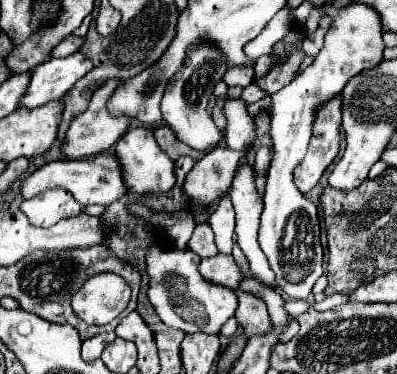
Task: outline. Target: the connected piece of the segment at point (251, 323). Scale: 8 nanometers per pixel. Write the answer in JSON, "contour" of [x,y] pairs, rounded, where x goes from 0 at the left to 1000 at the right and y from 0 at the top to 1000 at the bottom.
{"contour":[[[592,770],[602,818],[597,818],[597,845],[617,845],[617,861],[607,861],[607,872],[617,872],[617,893],[632,904],[642,893],[673,888],[678,882],[678,840],[673,840],[673,818],[652,802],[642,802],[642,791],[607,781],[602,770]]]}

